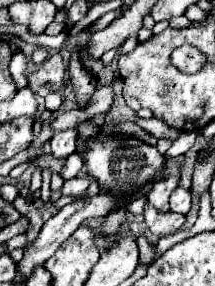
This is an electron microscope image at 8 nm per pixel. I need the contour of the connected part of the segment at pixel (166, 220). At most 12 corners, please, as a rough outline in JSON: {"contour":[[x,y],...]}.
{"contour":[[145,202],[143,216],[157,236],[177,232],[185,216],[161,214]]}

